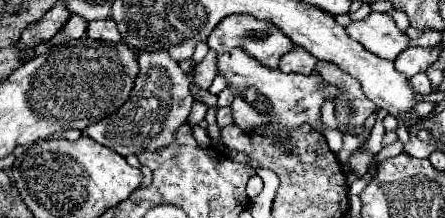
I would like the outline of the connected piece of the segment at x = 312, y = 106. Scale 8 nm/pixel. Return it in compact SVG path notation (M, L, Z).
M232 50L230 54L220 56L218 70L226 76L228 84L234 86L234 102L230 108L234 114L234 124L238 124L238 128L244 132L268 124L282 124L286 128L300 128L304 124L310 124L316 132L324 134L320 108L326 100L342 96L340 88L322 82L318 74L284 74L280 70L258 64L242 50Z

